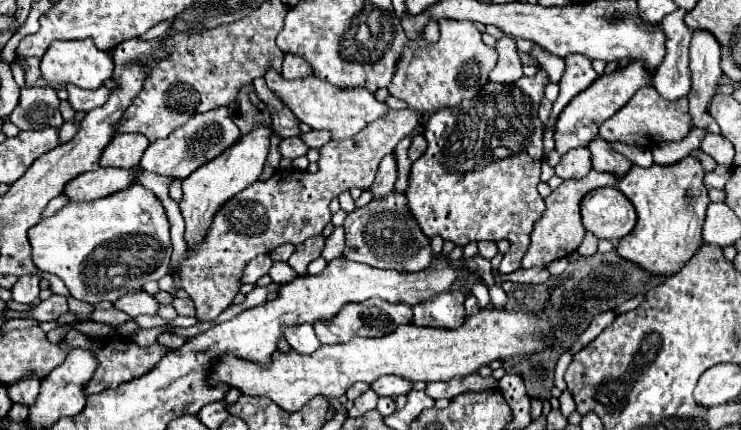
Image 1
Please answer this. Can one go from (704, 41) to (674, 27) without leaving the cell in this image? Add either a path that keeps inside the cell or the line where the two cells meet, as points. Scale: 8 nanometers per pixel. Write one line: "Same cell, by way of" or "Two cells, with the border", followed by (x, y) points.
Two cells, with the border (687, 96), (692, 86), (688, 51), (694, 31)

